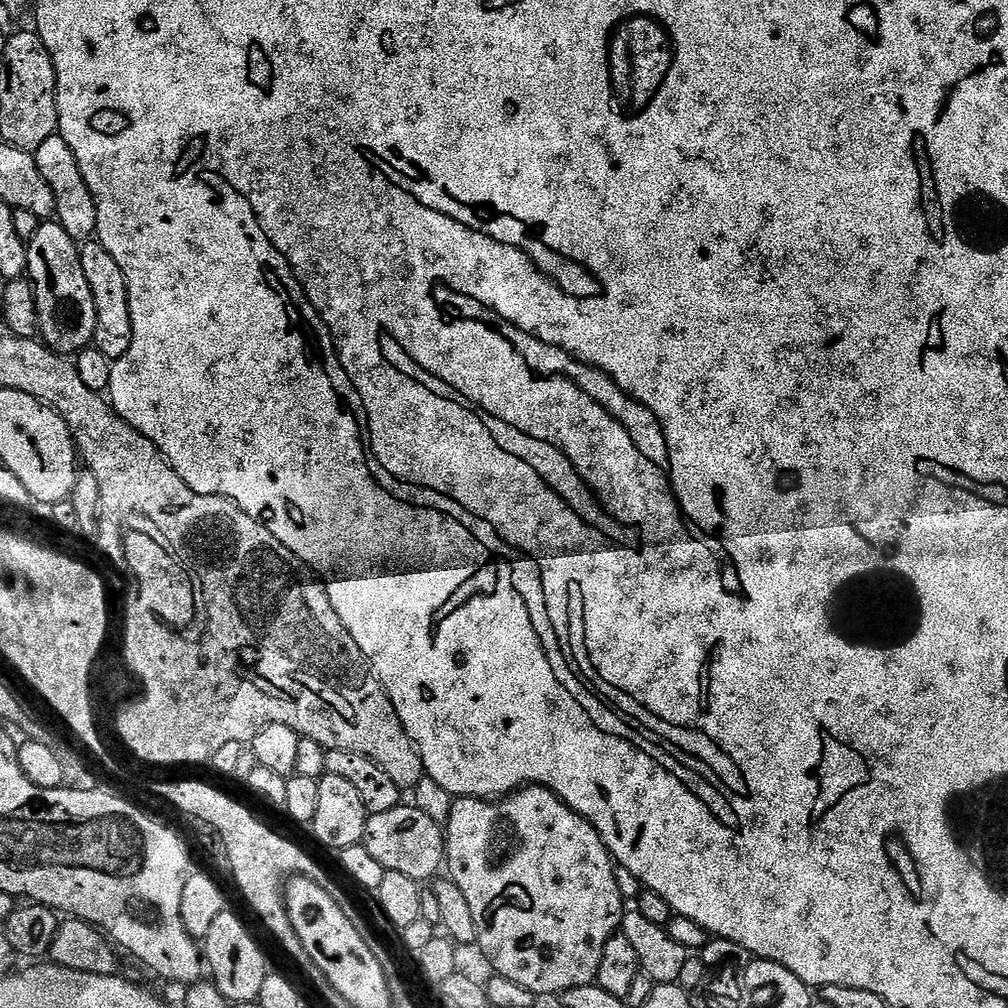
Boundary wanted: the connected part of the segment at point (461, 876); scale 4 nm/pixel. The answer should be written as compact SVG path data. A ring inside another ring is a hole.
M539 786L521 787L508 796L499 797L495 802L479 800L473 796L461 796L453 799L452 802L450 818L444 833L444 855L447 875L454 882L458 882L470 911L474 913L476 943L493 964L495 975L522 986L537 997L552 995L555 997L566 990L574 990L574 986L596 983L598 962L602 962L602 949L606 947L608 939L617 935L620 922L624 919L626 905L624 905L624 896L620 893L620 884L616 881L617 865L608 853L608 847L602 842L598 830L594 830L590 821L578 815L568 804L560 801L550 789Z

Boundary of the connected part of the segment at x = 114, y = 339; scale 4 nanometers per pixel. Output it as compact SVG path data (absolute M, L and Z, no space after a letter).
M93 238L80 244L82 271L86 274L86 282L90 282L90 294L94 294L94 310L96 311L96 329L94 330L94 347L102 350L106 358L118 361L126 350L130 350L130 342L134 338L134 330L130 322L130 298L126 290L126 278L118 262L110 255L110 250Z

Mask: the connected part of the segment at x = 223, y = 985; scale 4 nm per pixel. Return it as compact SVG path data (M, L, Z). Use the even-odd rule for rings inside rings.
M225 910L218 914L218 918L214 918L210 934L206 934L202 941L202 956L212 983L218 986L220 993L231 1000L233 1005L248 1004L251 1000L252 1003L259 1001L262 982L266 982L270 975L268 960L264 957L259 942L252 937L251 930L232 910Z

